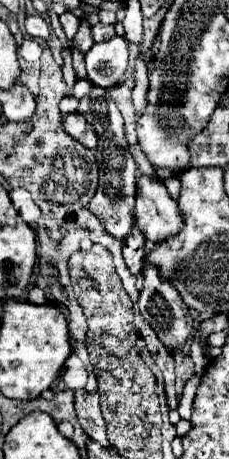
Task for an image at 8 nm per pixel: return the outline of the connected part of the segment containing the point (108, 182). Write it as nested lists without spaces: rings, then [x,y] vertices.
[[[93,87],[89,95],[79,101],[77,113],[83,113],[87,121],[95,127],[99,145],[95,155],[99,157],[99,189],[95,197],[89,201],[89,209],[93,215],[101,219],[101,225],[115,239],[125,239],[135,227],[135,199],[137,199],[137,163],[127,151],[127,141],[123,133],[123,117],[109,95],[107,89]]]

